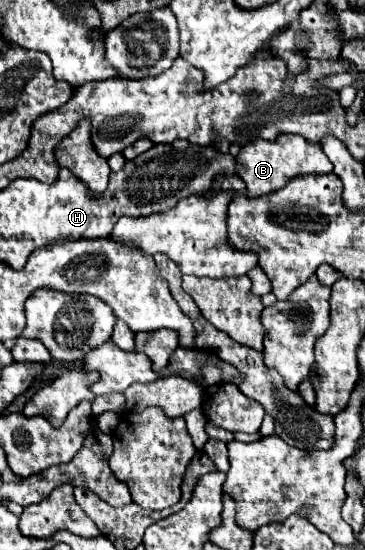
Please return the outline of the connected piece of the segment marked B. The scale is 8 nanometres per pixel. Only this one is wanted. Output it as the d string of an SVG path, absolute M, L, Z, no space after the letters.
M278 135L274 141L252 139L252 143L246 143L240 149L240 153L236 155L236 161L240 163L240 177L246 183L248 197L260 197L260 195L278 191L296 175L306 175L306 173L322 175L332 171L332 163L324 155L322 147L310 145L300 135Z

